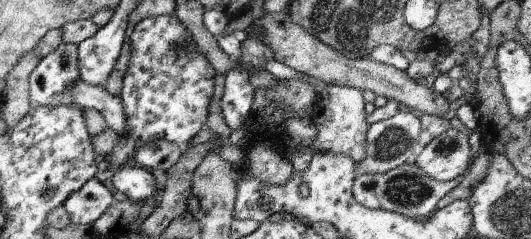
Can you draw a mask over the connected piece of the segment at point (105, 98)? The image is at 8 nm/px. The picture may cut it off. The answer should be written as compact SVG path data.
M62 43L56 50L39 60L29 79L30 103L37 105L64 105L77 104L84 110L100 112L108 127L118 136L126 136L126 121L124 120L124 104L120 97L112 96L104 85L85 84L79 72L79 46L72 43Z

